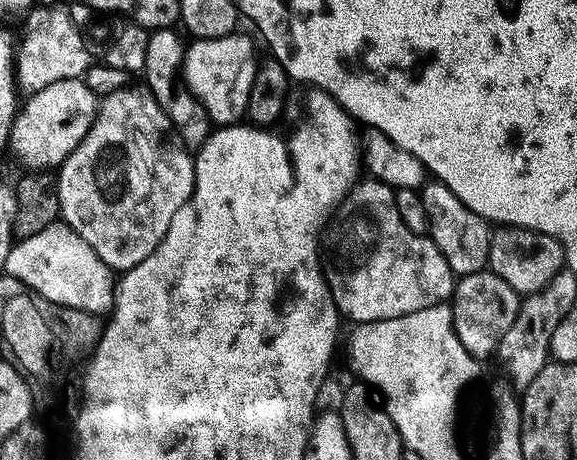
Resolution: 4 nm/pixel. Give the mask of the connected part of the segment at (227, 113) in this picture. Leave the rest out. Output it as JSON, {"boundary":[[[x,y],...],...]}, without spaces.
{"boundary":[[[235,32],[226,38],[199,38],[191,41],[184,50],[180,73],[185,81],[186,89],[206,109],[206,115],[209,116],[211,123],[217,124],[219,127],[237,123],[241,119],[238,117],[241,114],[243,117],[250,105],[250,89],[252,88],[256,63],[254,63],[251,44],[240,35],[241,33]]]}

